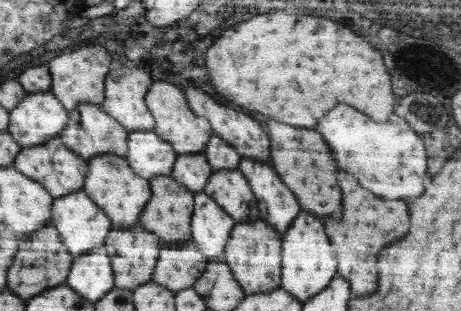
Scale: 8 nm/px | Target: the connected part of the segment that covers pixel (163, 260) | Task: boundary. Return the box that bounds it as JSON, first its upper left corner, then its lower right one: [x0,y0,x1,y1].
[152,240,206,295]

